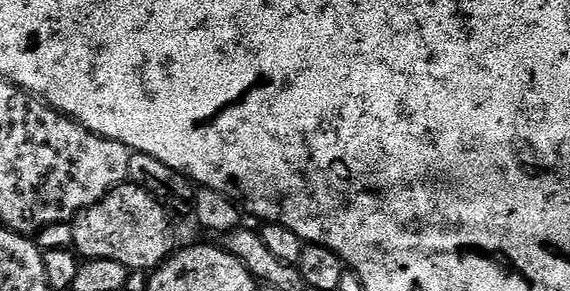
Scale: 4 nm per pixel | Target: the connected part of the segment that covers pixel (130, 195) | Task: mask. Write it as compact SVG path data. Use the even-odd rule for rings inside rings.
M125 183L114 187L98 203L91 205L89 209L83 209L77 217L72 218L71 248L75 250L81 258L87 260L114 260L122 263L122 266L129 271L133 269L143 269L145 271L155 271L172 256L177 248L178 242L172 234L172 221L168 218L169 210L163 201L154 195L150 195L142 187Z

